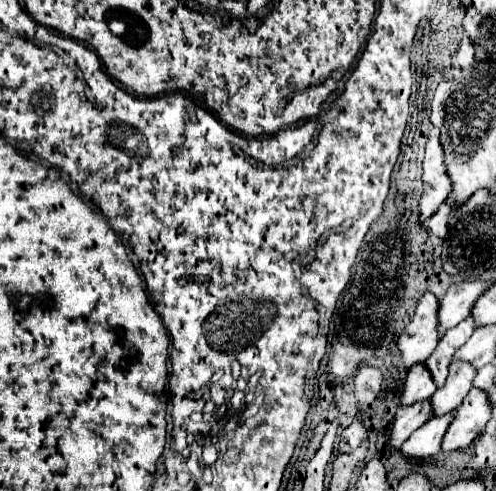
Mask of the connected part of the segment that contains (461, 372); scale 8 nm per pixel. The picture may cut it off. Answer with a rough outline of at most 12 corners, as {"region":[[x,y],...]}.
{"region":[[451,363],[445,387],[431,397],[435,415],[455,411],[471,391],[477,369]]}

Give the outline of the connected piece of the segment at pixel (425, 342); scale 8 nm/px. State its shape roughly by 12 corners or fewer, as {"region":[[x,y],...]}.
{"region":[[425,293],[397,341],[403,363],[439,345],[439,299]]}

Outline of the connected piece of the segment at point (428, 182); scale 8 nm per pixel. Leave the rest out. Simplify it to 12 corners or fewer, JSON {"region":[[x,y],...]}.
{"region":[[439,133],[427,141],[421,221],[451,193]]}

